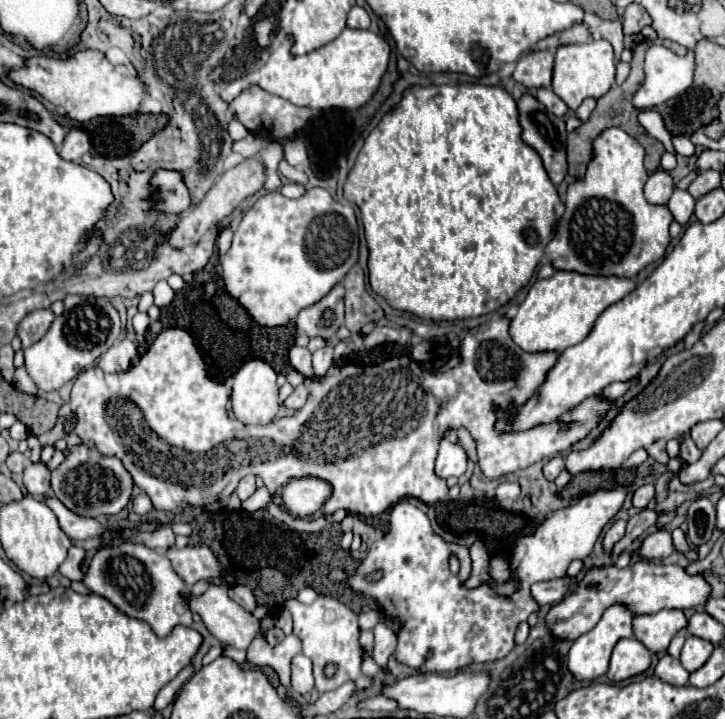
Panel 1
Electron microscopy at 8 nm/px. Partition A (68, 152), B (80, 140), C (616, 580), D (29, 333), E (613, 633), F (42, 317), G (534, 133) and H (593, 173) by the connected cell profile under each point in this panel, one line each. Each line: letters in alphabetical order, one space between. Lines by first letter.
A B
C
D F
E
G
H

